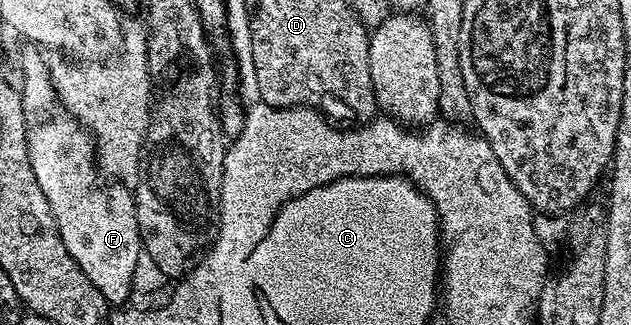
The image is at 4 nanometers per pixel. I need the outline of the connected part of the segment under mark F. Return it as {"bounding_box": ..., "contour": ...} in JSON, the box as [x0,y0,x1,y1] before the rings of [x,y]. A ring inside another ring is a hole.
{"bounding_box":[19,54,143,307],"contour":[[[25,54],[21,58],[21,74],[19,89],[29,125],[31,168],[39,188],[43,188],[43,196],[47,196],[47,204],[51,204],[59,236],[63,236],[71,260],[103,292],[110,307],[124,307],[129,294],[134,293],[132,276],[143,251],[134,195],[125,184],[101,186],[93,135],[72,114],[63,112],[47,62],[45,66],[39,55]]]}

